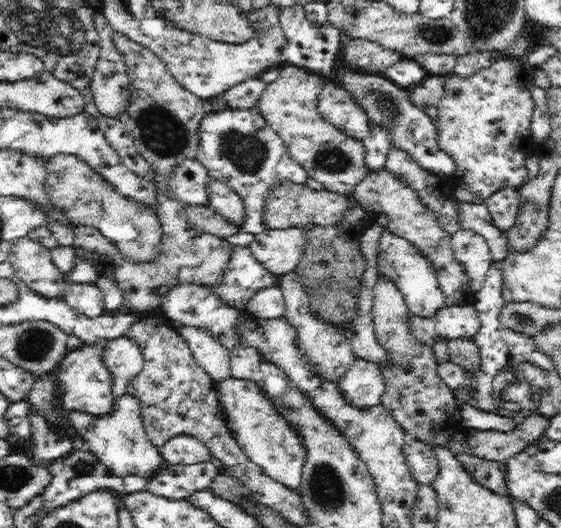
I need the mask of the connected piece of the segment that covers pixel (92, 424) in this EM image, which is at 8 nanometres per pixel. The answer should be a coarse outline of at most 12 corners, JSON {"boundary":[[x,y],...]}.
{"boundary":[[137,398],[109,413],[67,412],[113,477],[150,478],[164,463]]}

